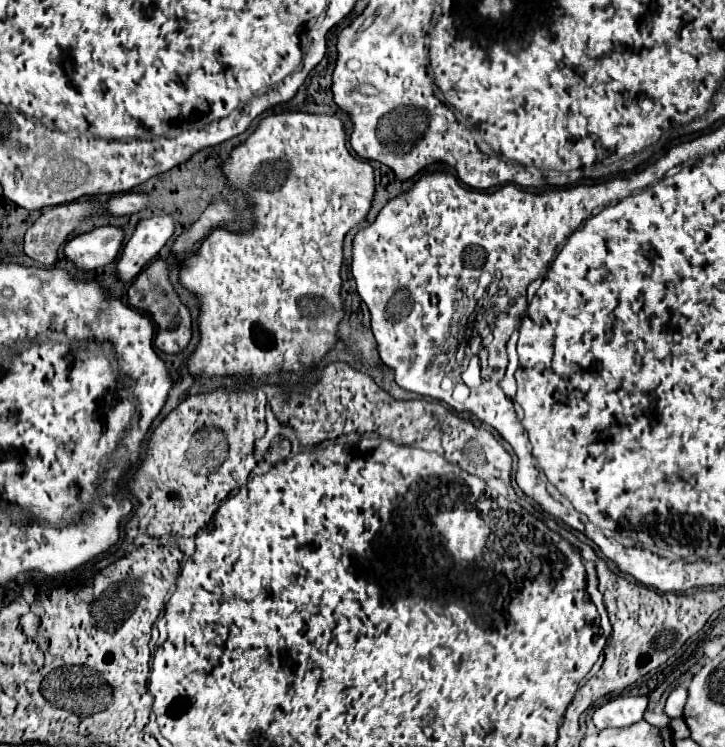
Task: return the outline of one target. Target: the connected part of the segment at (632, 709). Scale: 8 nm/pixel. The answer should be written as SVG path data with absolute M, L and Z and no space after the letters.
M617 696L595 710L593 722L599 730L603 728L625 728L643 720L647 708L647 696Z

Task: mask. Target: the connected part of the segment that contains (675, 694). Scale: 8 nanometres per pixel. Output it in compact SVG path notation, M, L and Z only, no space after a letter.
M677 686L677 688L669 694L669 698L667 698L665 712L667 712L671 718L683 718L685 704L687 704L687 688L685 688L685 686Z

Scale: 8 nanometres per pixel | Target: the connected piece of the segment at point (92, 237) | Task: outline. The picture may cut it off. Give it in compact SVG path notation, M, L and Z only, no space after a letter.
M99 226L79 234L65 244L65 254L81 270L97 270L111 264L121 248L125 234L121 226Z

